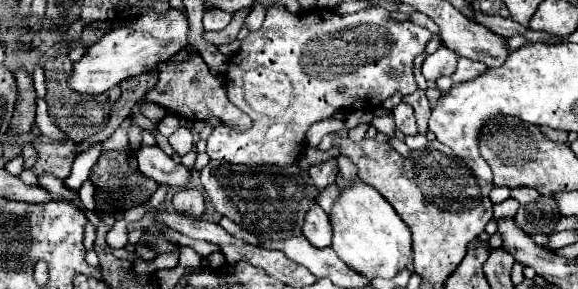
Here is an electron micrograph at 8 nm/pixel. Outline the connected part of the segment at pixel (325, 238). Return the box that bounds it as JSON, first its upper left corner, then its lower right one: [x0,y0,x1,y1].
[303,202,331,248]

